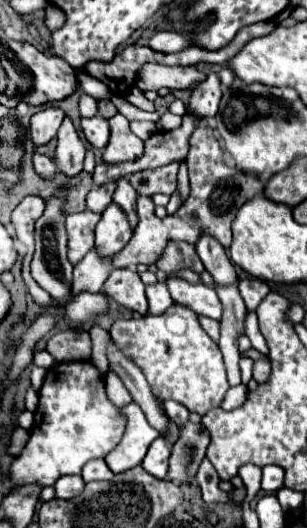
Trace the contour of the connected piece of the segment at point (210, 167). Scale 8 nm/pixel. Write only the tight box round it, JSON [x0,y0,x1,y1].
[113,119,265,269]

